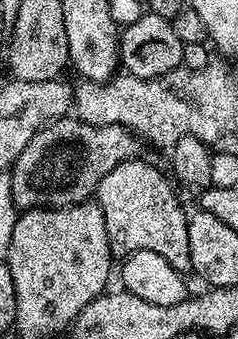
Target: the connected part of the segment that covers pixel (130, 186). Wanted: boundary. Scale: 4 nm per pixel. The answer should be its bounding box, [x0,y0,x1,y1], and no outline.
[96,157,189,271]

